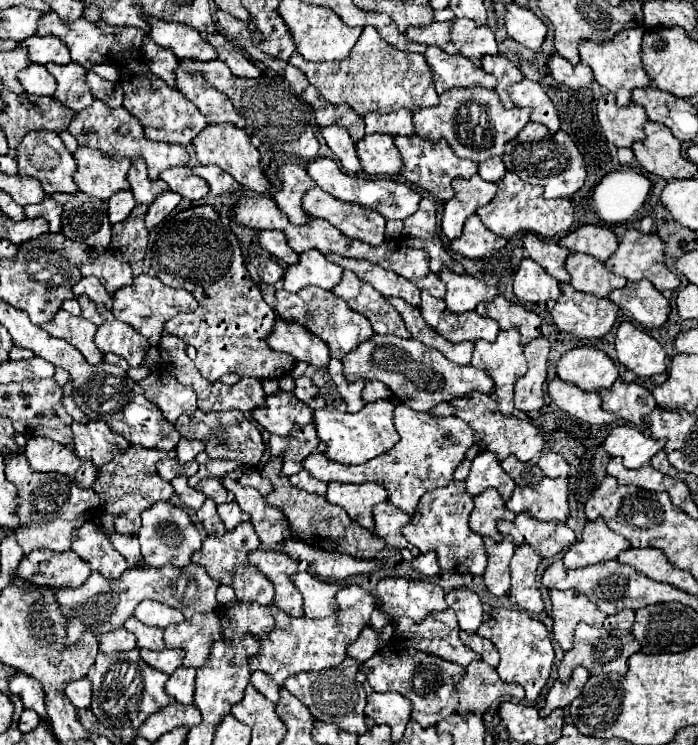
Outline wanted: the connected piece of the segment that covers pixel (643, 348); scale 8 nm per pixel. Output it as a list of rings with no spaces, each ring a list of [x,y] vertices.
[[[622,322],[616,332],[618,360],[638,376],[654,376],[666,372],[666,352],[648,334],[640,332],[632,322]]]

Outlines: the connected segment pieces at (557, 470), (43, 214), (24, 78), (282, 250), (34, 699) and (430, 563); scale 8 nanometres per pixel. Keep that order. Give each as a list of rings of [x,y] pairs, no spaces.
[[[542,454],[542,458],[538,460],[538,466],[542,468],[542,472],[548,478],[558,478],[558,476],[568,476],[570,466],[568,462],[560,456],[560,454]]]
[[[44,196],[42,202],[26,206],[24,210],[26,210],[26,214],[30,218],[44,218],[44,220],[48,220],[50,232],[60,232],[60,228],[62,228],[62,224],[60,224],[62,206],[56,200],[52,200],[52,196]]]
[[[30,64],[28,68],[20,70],[18,80],[28,94],[52,96],[56,90],[56,78],[52,78],[52,74],[42,64]]]
[[[262,230],[260,232],[260,246],[270,252],[274,258],[286,262],[286,264],[296,264],[298,254],[288,246],[288,240],[284,232],[280,230]]]
[[[18,672],[18,674],[10,680],[10,692],[24,702],[24,708],[32,708],[32,710],[36,710],[42,718],[46,718],[44,690],[42,690],[42,684],[40,684],[36,678]]]
[[[426,552],[426,554],[420,554],[416,556],[414,560],[414,568],[424,574],[424,576],[434,576],[440,572],[440,566],[438,566],[438,560],[436,560],[436,552]]]

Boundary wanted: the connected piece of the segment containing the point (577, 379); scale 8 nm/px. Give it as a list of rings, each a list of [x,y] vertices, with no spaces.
[[[576,348],[566,352],[556,370],[560,380],[576,384],[586,392],[610,388],[618,380],[616,364],[604,352],[594,348]]]

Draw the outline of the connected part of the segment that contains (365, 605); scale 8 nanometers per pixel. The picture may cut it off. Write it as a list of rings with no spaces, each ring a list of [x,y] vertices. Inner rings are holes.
[[[348,586],[342,588],[336,594],[336,614],[328,618],[306,618],[288,616],[282,608],[278,608],[274,602],[270,604],[272,616],[276,620],[274,630],[268,634],[268,638],[258,638],[260,650],[250,658],[250,668],[262,670],[278,680],[278,686],[284,684],[284,680],[298,672],[318,672],[322,668],[334,668],[346,658],[346,648],[358,638],[364,626],[370,622],[372,608],[376,608],[376,598],[372,606],[372,594],[366,592],[360,586]]]

